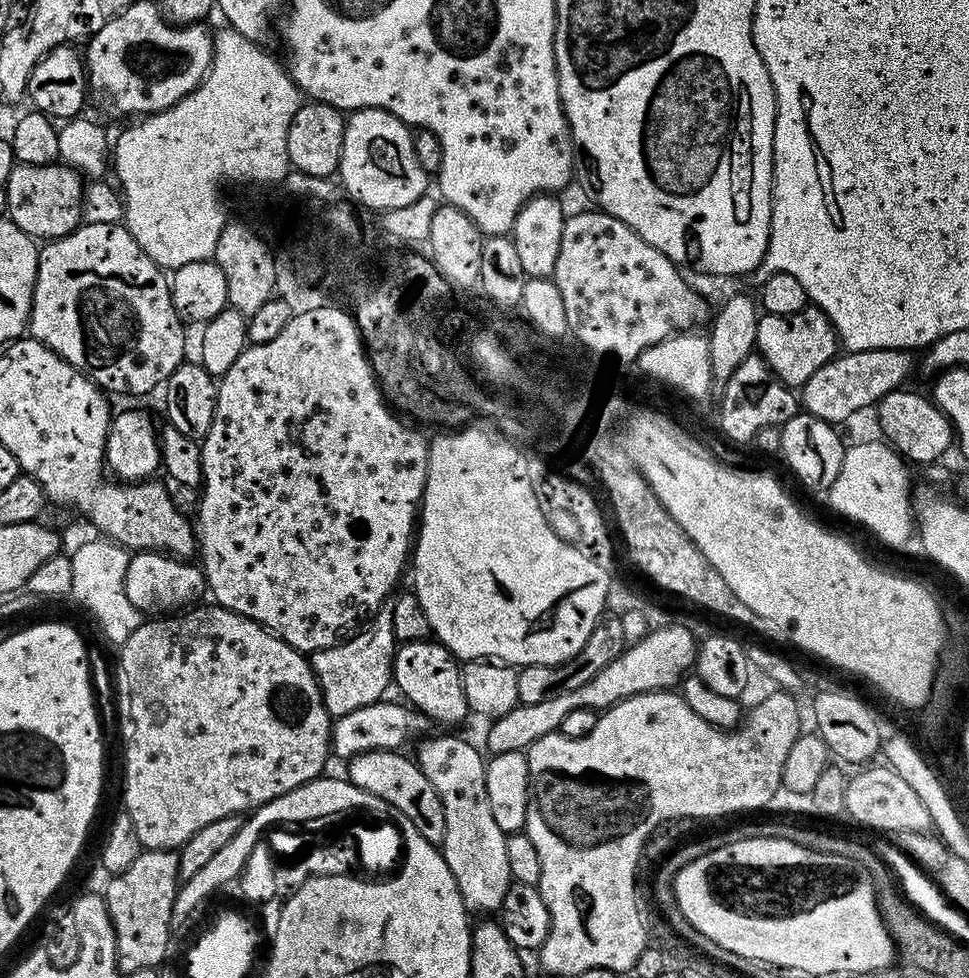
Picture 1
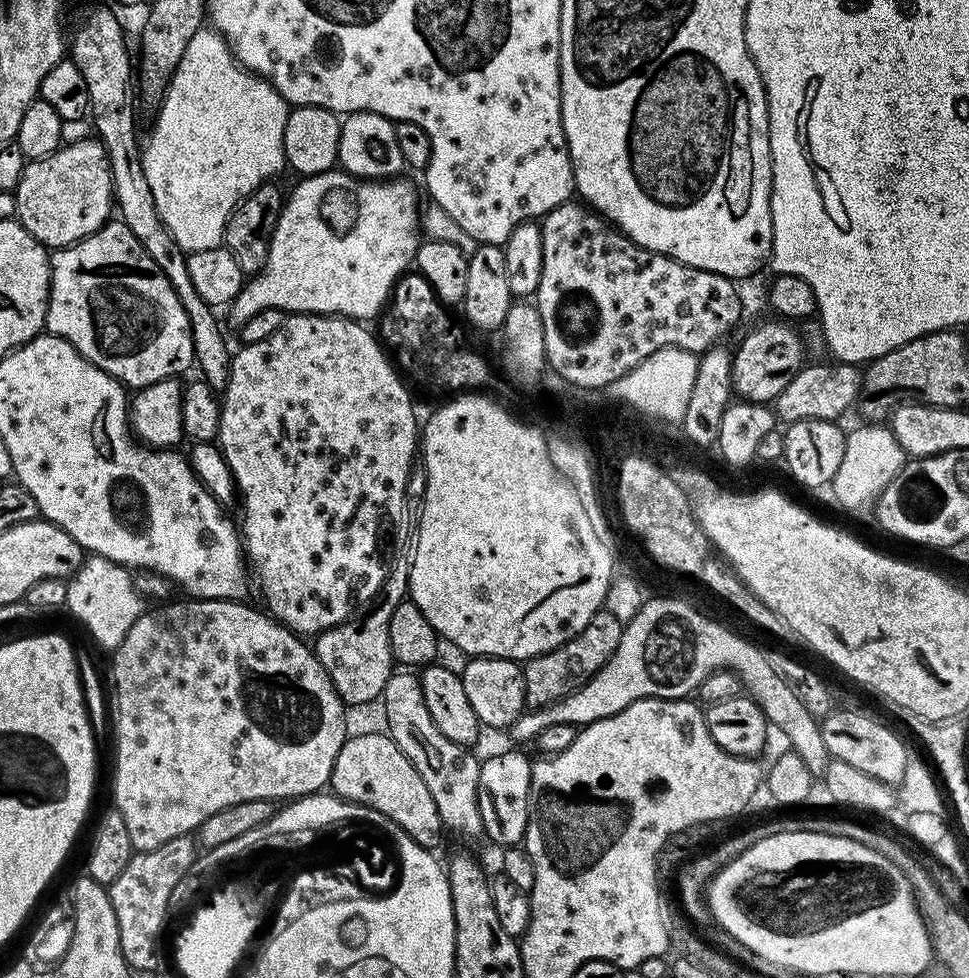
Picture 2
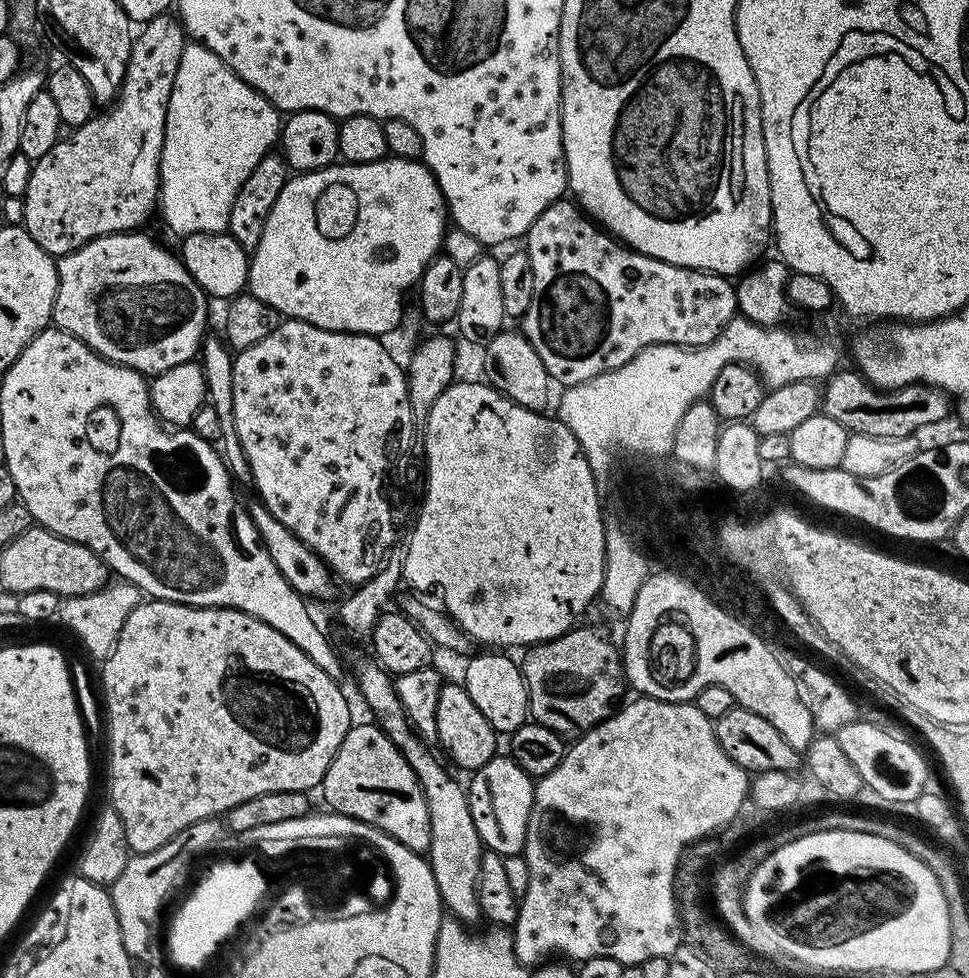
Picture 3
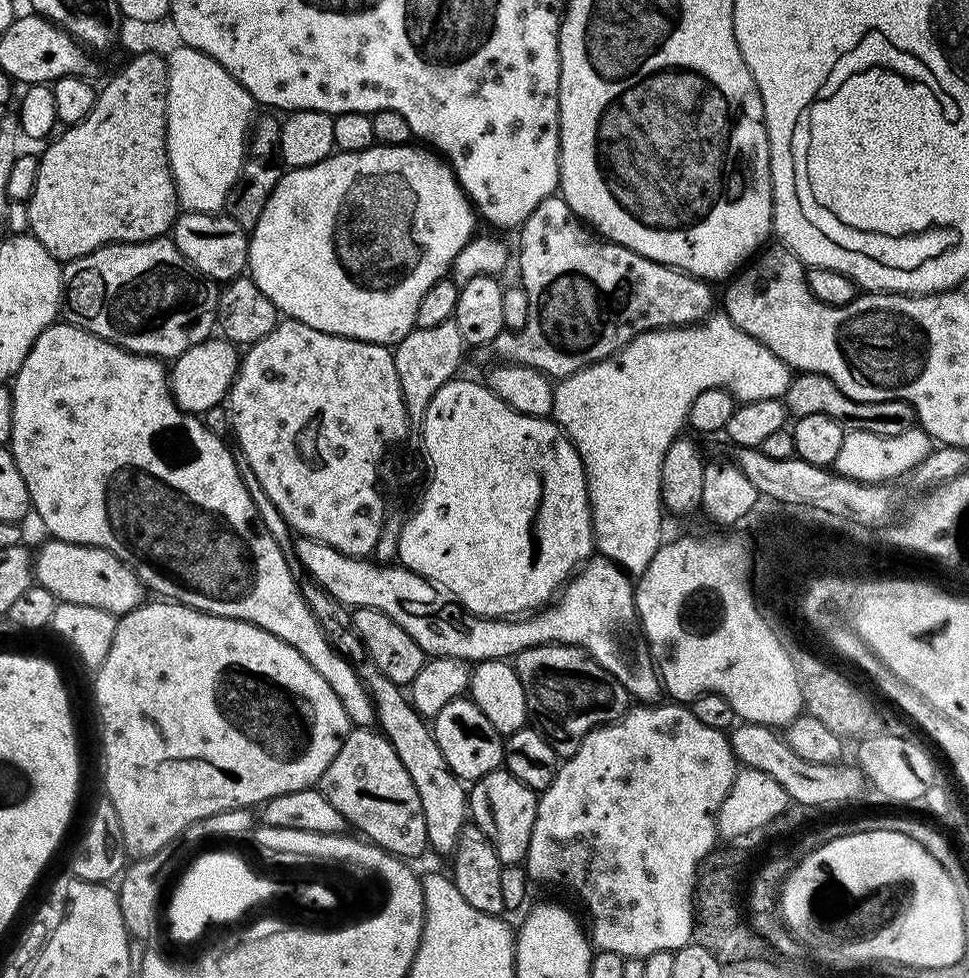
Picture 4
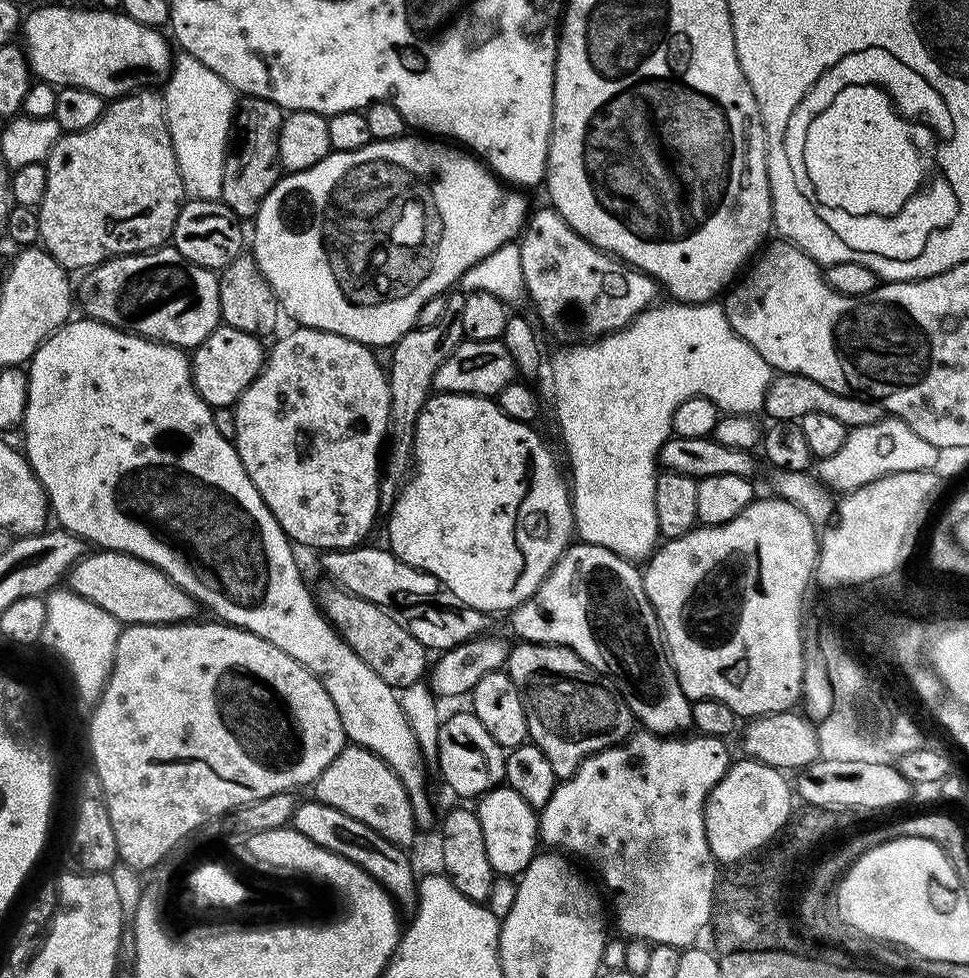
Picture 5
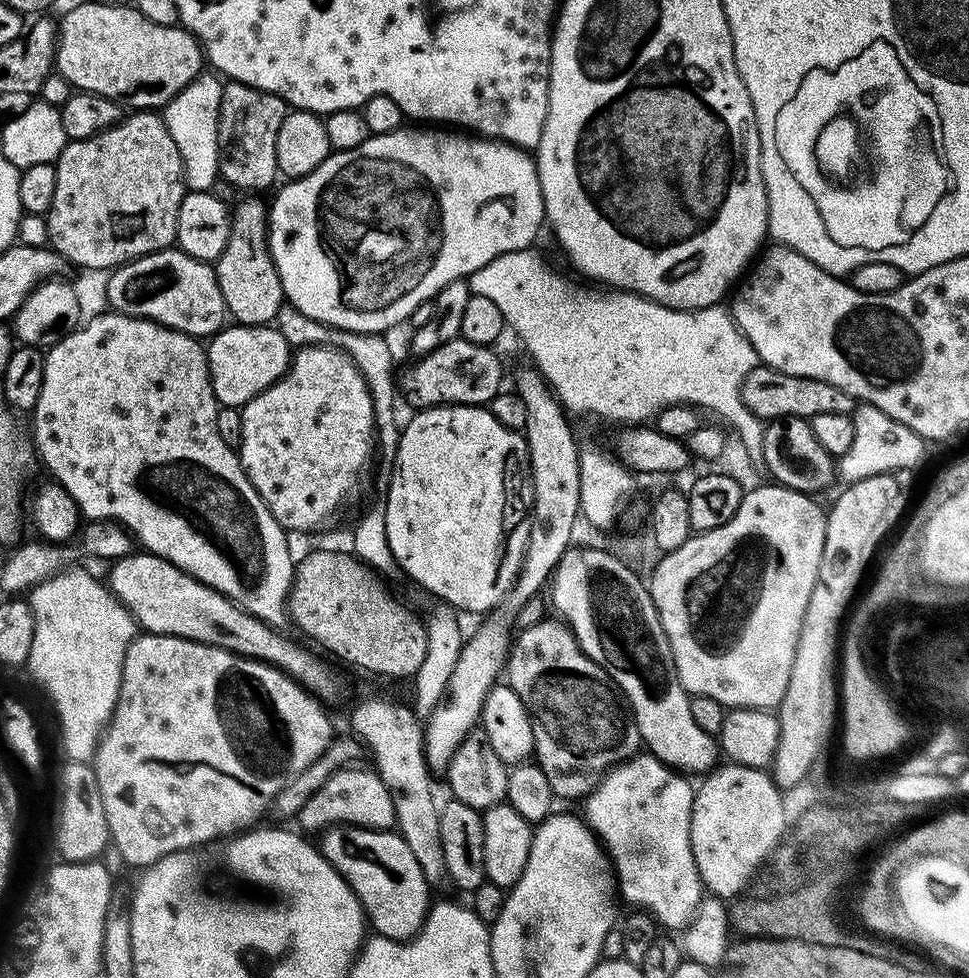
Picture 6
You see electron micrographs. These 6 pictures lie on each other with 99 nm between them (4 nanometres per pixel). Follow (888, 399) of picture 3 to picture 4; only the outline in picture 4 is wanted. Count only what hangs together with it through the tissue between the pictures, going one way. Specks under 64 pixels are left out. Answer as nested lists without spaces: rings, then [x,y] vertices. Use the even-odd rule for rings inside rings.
[[[802,372],[793,375],[790,386],[784,391],[782,399],[789,417],[799,418],[806,414],[826,414],[841,422],[860,420],[859,431],[870,434],[882,434],[883,436],[902,434],[917,423],[916,411],[906,402],[901,400],[858,402],[854,398],[846,398],[846,394],[842,394],[842,390],[838,390],[838,386],[834,386],[834,382],[830,382],[830,378],[817,372]]]

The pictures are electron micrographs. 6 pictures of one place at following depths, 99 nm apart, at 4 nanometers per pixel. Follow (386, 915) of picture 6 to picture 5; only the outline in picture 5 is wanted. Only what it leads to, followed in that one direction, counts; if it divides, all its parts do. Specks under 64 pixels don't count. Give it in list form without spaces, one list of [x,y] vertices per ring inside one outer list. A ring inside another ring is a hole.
[[[308,798],[305,804],[304,801],[297,803],[296,809],[292,812],[291,827],[297,828],[304,839],[318,842],[318,846],[344,856],[350,862],[365,868],[388,889],[397,905],[412,906],[417,903],[416,872],[408,861],[409,853],[394,842],[382,838],[382,834],[370,830],[370,826],[362,826],[358,818],[350,818],[350,814],[342,814],[342,810],[334,810],[334,806],[326,806],[314,798]]]

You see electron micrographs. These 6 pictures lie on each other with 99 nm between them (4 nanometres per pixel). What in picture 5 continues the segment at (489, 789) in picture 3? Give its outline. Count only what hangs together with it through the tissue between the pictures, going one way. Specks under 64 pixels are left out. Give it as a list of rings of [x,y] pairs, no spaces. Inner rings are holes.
[[[501,786],[491,788],[485,796],[479,797],[475,801],[474,811],[478,823],[482,826],[482,834],[486,838],[486,855],[490,857],[493,873],[498,876],[519,877],[520,873],[526,870],[526,866],[530,866],[530,862],[538,854],[536,844],[538,845],[540,840],[540,822],[537,809],[532,808],[530,802],[526,802],[526,798],[522,798],[522,794],[518,794],[518,790]]]

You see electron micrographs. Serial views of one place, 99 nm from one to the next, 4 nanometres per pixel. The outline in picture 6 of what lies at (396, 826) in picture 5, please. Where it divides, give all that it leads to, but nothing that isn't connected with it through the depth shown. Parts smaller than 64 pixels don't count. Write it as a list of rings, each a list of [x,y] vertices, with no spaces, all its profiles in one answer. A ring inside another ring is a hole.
[[[349,766],[335,772],[328,781],[302,806],[298,817],[301,824],[308,832],[323,833],[324,829],[337,824],[352,824],[355,828],[378,828],[388,830],[396,823],[394,802],[390,798],[390,790],[386,782],[371,767]]]

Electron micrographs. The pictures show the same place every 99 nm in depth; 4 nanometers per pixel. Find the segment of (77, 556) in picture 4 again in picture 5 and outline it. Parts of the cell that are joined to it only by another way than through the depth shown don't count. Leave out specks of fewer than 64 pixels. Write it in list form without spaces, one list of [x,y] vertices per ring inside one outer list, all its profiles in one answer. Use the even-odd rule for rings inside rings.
[[[96,550],[78,561],[66,577],[71,591],[94,602],[121,625],[186,624],[197,619],[198,605],[186,590],[182,590],[162,570],[142,562],[125,552]]]

